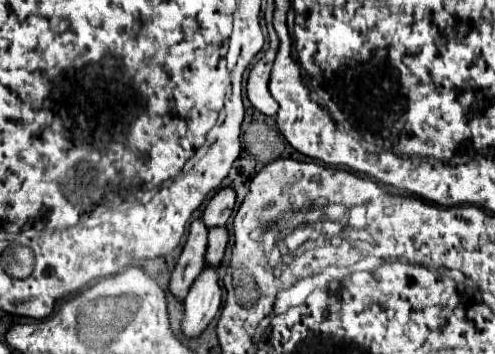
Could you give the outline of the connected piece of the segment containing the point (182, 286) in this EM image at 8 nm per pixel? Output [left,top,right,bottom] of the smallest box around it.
[169,216,209,300]

